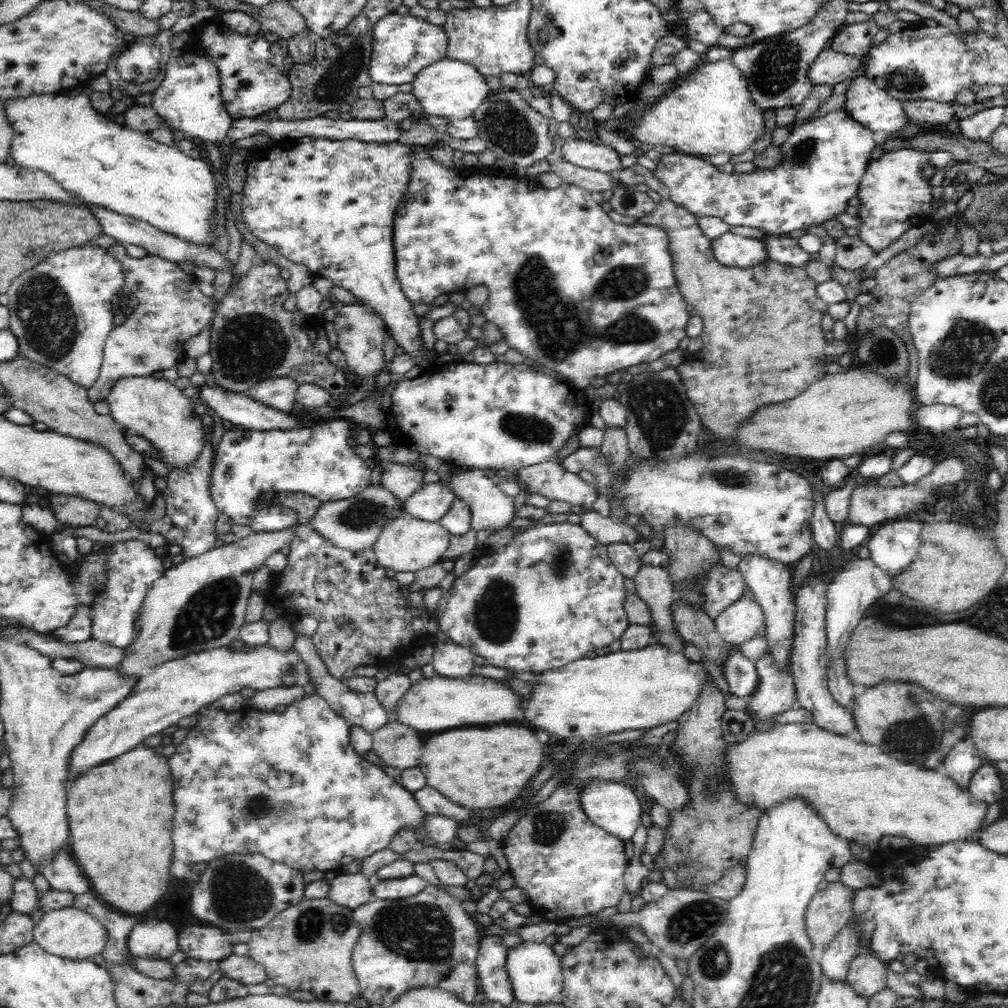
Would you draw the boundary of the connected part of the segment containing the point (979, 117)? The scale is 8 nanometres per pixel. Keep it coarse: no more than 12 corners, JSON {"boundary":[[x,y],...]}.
{"boundary":[[1004,106],[959,120],[969,140],[989,141],[1003,122]]}

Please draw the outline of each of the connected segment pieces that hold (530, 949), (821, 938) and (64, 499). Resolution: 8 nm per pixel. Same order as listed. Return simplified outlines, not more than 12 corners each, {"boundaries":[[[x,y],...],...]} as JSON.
{"boundaries":[[[524,941],[506,969],[517,1003],[557,1001],[562,965],[548,944]],[[830,883],[804,918],[814,950],[824,951],[853,916],[856,890]],[[50,494],[56,520],[94,525],[102,507],[78,496]]]}

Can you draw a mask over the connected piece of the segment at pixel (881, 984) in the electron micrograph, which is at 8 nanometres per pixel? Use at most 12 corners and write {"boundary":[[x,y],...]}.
{"boundary":[[858,954],[845,981],[869,999],[886,988],[886,966]]}

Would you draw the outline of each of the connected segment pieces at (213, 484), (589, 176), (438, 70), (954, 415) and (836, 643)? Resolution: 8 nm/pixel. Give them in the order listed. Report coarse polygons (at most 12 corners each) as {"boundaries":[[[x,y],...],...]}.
{"boundaries":[[[349,419],[225,431],[208,494],[252,533],[293,527],[270,492],[354,497],[378,461]],[[559,151],[546,156],[562,182],[592,192],[616,190],[612,173],[566,162]],[[449,59],[412,80],[422,111],[472,118],[490,96],[485,76]],[[918,405],[912,412],[919,432],[938,435],[958,429],[956,406]],[[870,559],[843,565],[827,586],[827,683],[852,709],[841,651],[861,618],[893,589]]]}

